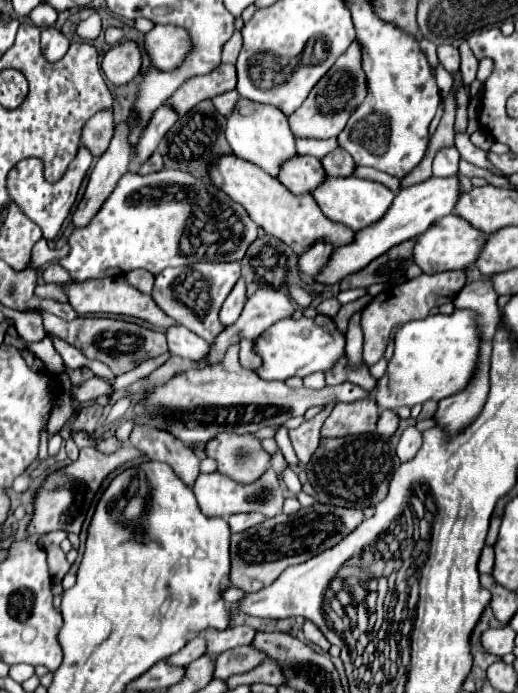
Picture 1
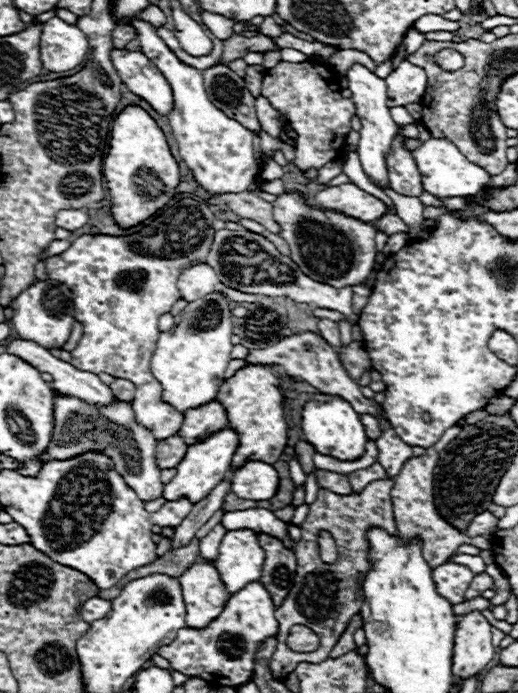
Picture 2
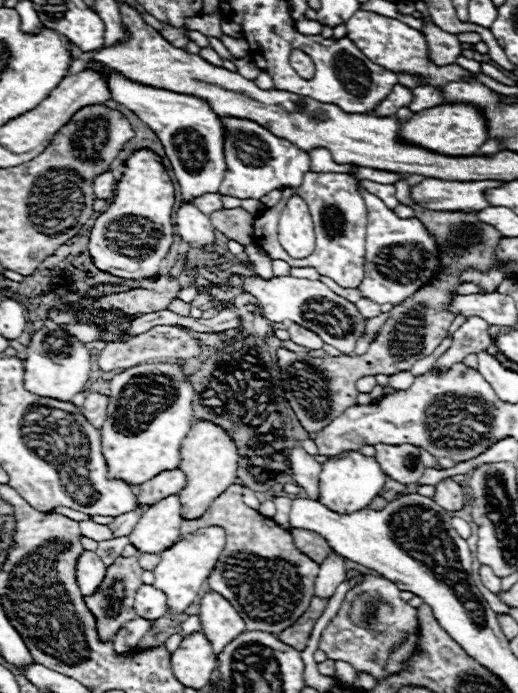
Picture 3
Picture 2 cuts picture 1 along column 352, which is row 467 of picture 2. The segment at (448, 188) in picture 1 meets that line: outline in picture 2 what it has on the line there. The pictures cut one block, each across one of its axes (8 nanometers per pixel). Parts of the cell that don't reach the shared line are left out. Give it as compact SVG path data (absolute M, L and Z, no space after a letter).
M246 462L230 474L232 492L246 500L270 500L278 488L278 472L266 462Z

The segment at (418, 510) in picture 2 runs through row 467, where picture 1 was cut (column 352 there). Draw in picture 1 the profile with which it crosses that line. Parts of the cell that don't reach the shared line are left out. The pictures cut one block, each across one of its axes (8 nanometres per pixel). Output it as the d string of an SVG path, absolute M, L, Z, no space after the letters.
M374 398L352 403L338 403L326 419L321 437L342 438L342 436L374 433L378 420L378 406Z

